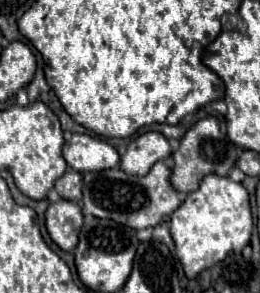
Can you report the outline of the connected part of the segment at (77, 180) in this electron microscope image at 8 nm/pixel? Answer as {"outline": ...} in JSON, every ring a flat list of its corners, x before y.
{"outline":[[68,169,58,181,56,181,56,187,60,197,64,199,70,199,70,201,80,201,82,199,82,173,74,171,74,169]]}

